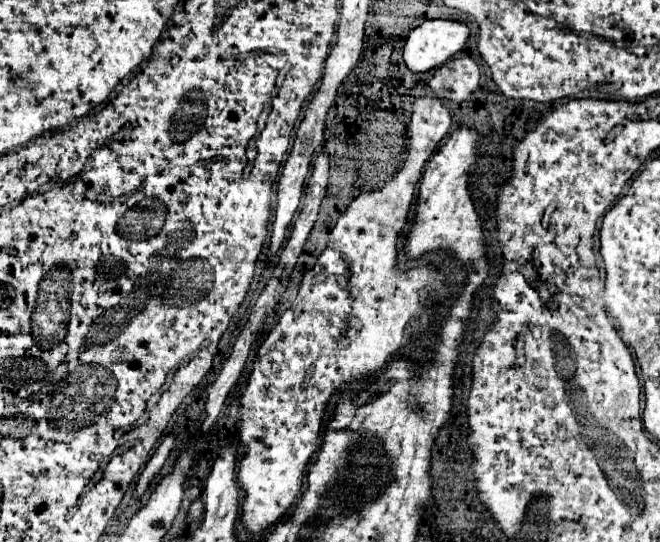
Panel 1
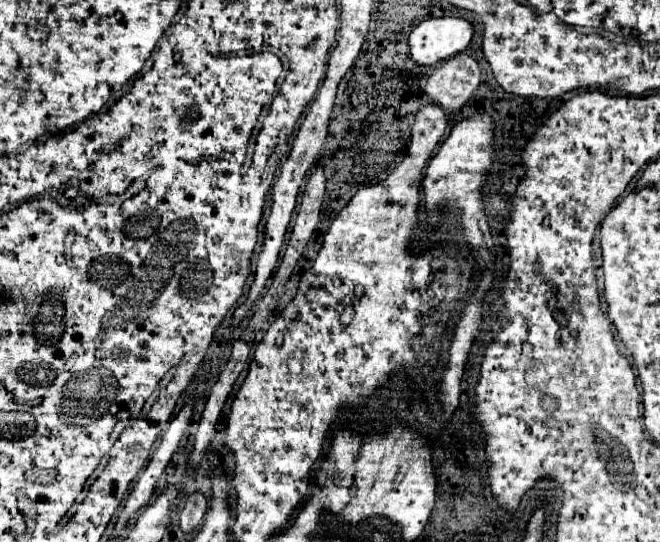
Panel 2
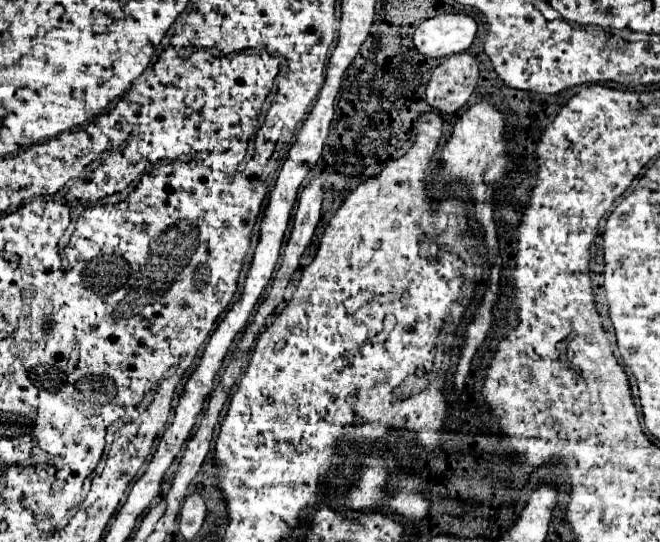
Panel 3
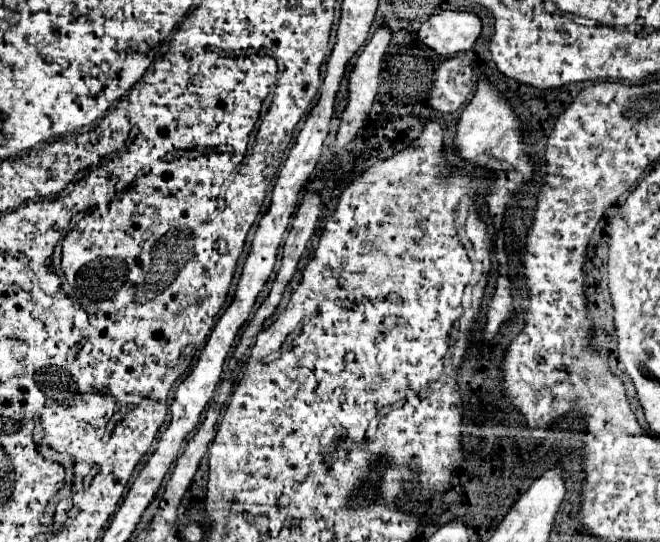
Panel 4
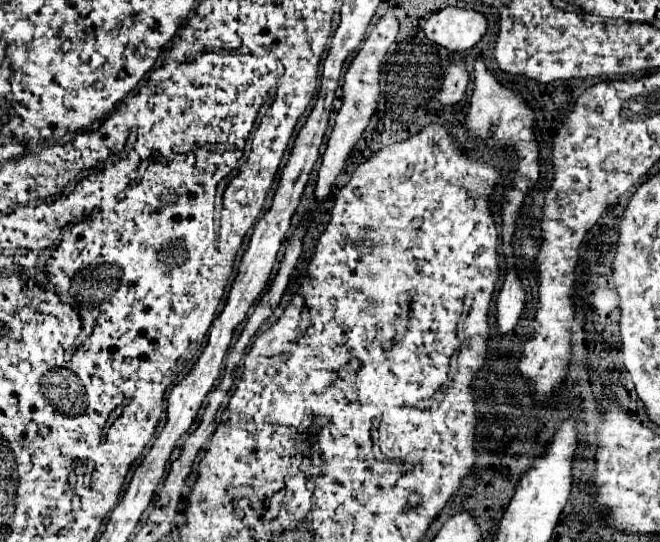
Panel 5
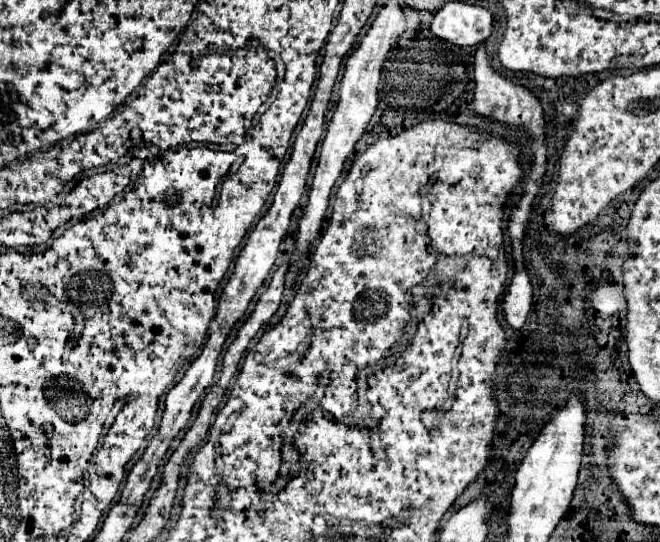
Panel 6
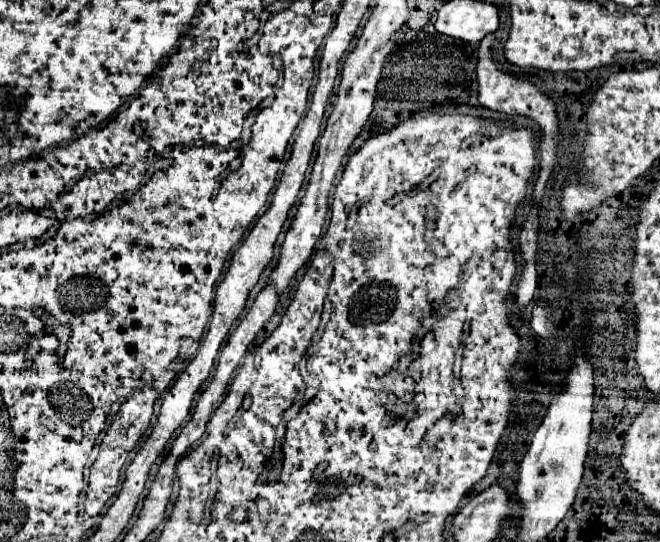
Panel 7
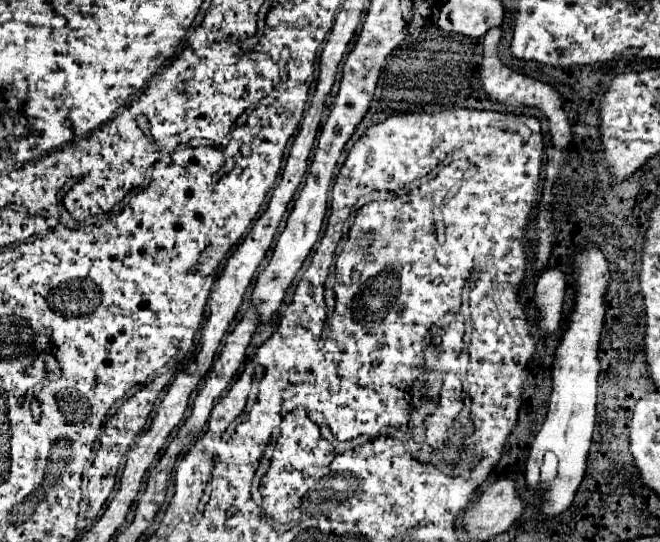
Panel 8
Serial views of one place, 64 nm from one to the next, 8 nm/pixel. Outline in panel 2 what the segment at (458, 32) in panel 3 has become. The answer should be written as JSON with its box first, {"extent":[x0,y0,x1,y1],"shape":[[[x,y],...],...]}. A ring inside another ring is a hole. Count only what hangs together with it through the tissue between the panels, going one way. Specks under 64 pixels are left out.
{"extent":[408,16,472,66],"shape":[[[444,16],[420,22],[408,38],[408,56],[418,66],[432,66],[464,52],[472,40],[472,24],[464,18]]]}

